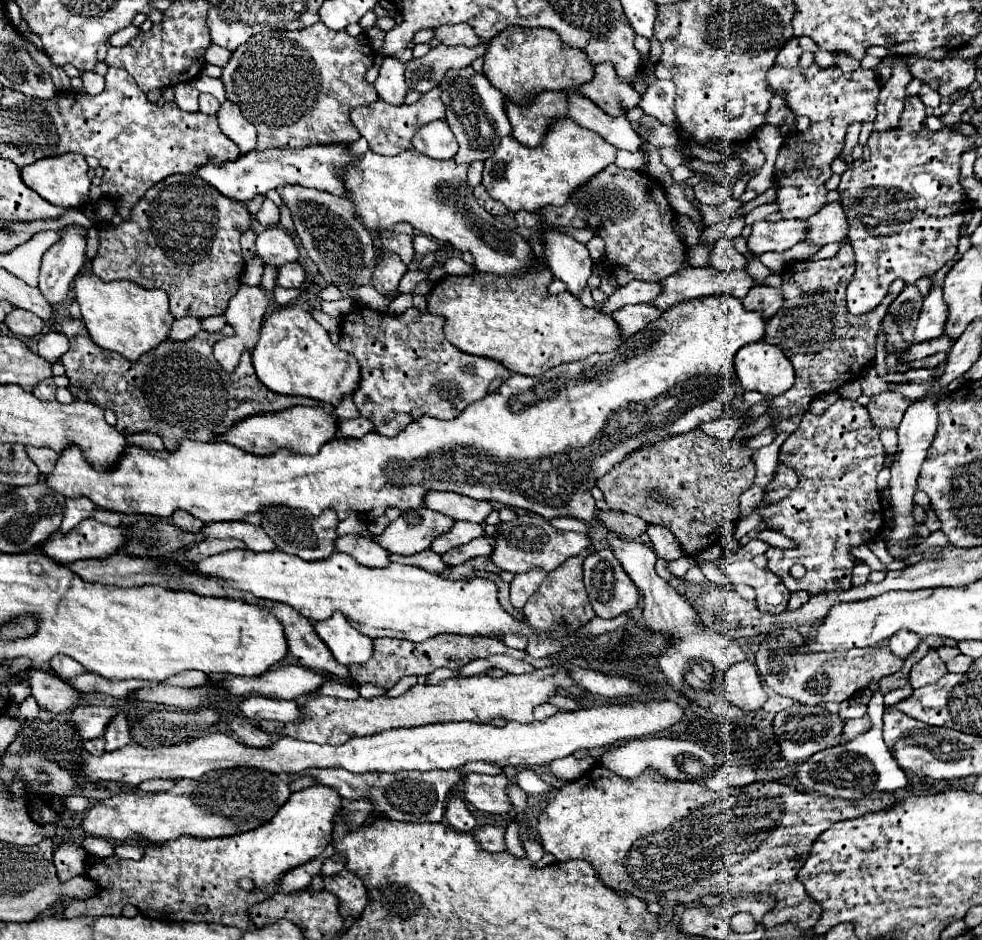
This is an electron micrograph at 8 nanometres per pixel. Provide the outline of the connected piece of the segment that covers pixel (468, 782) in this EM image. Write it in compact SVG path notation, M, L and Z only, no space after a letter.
M468 773L464 777L464 797L480 811L506 813L510 811L510 799L506 795L506 775L480 775Z

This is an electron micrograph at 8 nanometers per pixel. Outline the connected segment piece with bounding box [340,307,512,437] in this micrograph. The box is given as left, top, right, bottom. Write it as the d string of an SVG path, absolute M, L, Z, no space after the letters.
M362 307L346 315L346 325L342 325L340 349L354 355L360 365L360 385L352 393L352 399L360 415L370 419L380 435L394 437L404 429L406 423L422 415L430 415L438 419L454 419L458 413L466 409L466 405L486 395L492 379L500 377L502 381L506 381L512 375L512 371L504 363L494 361L490 357L464 353L452 343L448 343L442 333L442 325L444 325L444 317L432 313L420 313L416 309L408 309L398 317L390 317L386 313Z

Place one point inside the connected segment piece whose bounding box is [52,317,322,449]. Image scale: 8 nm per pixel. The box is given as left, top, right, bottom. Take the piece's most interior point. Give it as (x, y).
(179, 392)

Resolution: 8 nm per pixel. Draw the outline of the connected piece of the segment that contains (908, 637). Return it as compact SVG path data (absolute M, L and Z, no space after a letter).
M900 629L898 633L894 633L894 637L888 639L888 647L890 647L890 651L892 651L896 657L908 659L908 657L916 651L916 647L920 645L920 641L922 641L922 639L920 639L916 633L910 633L910 631L906 631L906 629Z

